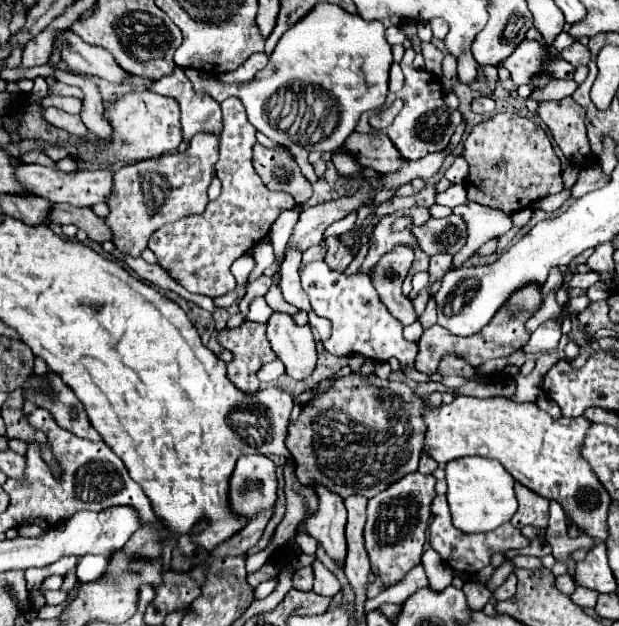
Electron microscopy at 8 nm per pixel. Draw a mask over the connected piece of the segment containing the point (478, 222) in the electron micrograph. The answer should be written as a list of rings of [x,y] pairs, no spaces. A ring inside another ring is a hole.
[[[468,201],[460,207],[456,207],[454,213],[464,217],[464,221],[468,225],[468,243],[464,245],[462,251],[458,251],[454,255],[450,269],[464,265],[474,255],[474,251],[488,239],[504,235],[506,231],[512,229],[512,213],[504,213],[494,207],[484,207],[480,203]]]

